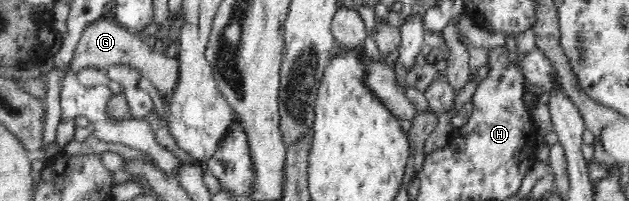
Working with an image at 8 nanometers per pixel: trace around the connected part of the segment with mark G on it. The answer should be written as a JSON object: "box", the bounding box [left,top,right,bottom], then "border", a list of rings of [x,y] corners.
{"box":[72,18,179,105],"border":[[[101,18],[86,27],[83,33],[82,45],[75,50],[72,58],[72,68],[76,75],[85,67],[98,67],[107,71],[113,65],[128,65],[141,72],[142,76],[151,80],[157,91],[162,96],[165,105],[169,105],[169,99],[173,97],[173,89],[179,80],[179,63],[175,59],[169,59],[161,50],[154,48],[136,32],[123,28],[115,20],[107,21]]]}

